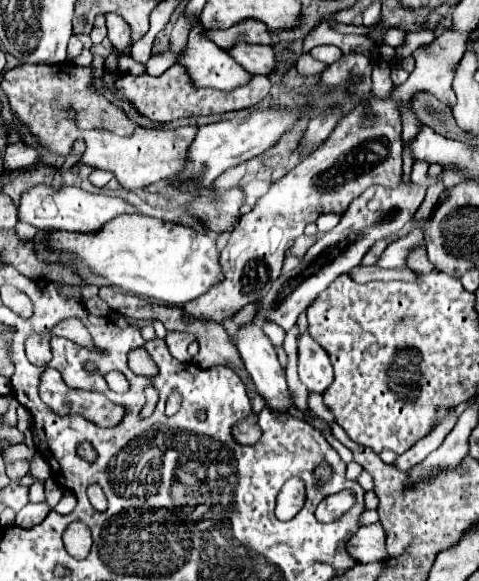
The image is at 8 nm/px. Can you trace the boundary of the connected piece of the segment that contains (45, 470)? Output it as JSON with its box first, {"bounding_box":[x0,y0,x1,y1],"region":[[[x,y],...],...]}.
{"bounding_box":[31,451,51,481],"region":[[[35,451],[33,459],[31,459],[31,475],[33,475],[35,479],[39,479],[39,481],[45,481],[45,479],[51,477],[51,469],[49,469],[47,461],[41,457],[39,451]]]}

